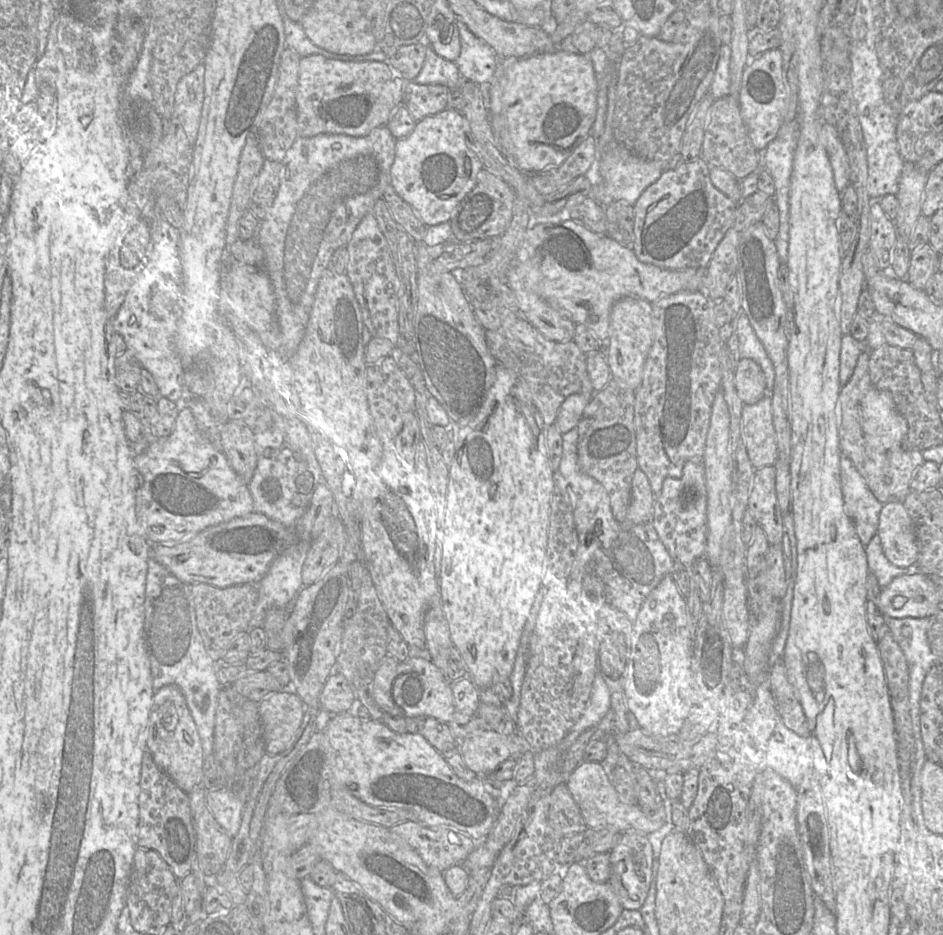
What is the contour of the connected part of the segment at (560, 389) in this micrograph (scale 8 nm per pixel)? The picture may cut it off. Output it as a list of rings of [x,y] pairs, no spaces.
[[[523,317],[497,331],[485,331],[484,338],[491,358],[496,365],[506,368],[515,384],[521,388],[538,427],[546,431],[554,425],[562,403],[571,395],[590,397],[595,391],[586,370],[586,356],[573,341],[552,342],[545,339]]]

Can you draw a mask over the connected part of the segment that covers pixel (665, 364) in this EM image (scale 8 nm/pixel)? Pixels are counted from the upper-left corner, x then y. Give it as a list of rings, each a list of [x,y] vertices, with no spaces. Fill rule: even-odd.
[[[700,290],[679,291],[677,293],[659,298],[651,303],[652,307],[652,324],[653,324],[653,341],[644,364],[642,381],[635,391],[634,404],[634,426],[636,439],[636,457],[637,466],[648,479],[651,491],[657,496],[662,488],[663,481],[666,478],[679,478],[682,475],[683,466],[689,460],[702,460],[705,448],[706,436],[710,424],[712,404],[716,394],[721,389],[721,365],[720,350],[725,341],[721,340],[720,328],[713,322],[712,302]]]

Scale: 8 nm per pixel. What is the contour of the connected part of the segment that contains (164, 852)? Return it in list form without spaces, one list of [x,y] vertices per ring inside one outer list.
[[[145,751],[141,766],[137,846],[156,851],[178,880],[183,879],[192,871],[192,863],[197,859],[196,833],[192,822],[188,794],[156,765],[149,751]]]

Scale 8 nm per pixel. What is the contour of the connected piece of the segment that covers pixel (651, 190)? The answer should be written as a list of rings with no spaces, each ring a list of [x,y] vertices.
[[[699,156],[677,168],[663,171],[660,178],[648,186],[633,206],[634,240],[632,250],[637,259],[667,270],[705,269],[717,245],[732,227],[737,203],[716,189],[711,183],[709,166]]]

